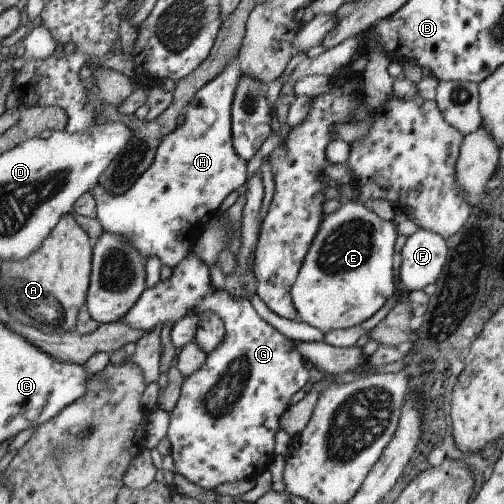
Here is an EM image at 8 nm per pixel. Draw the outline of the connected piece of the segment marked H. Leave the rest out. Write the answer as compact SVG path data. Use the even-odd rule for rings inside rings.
M237 60L228 62L219 76L195 92L184 108L183 123L161 139L151 164L125 192L112 193L99 182L90 188L102 230L126 238L144 259L155 254L161 265L172 269L191 251L221 200L246 182L247 162L234 151L230 129L231 101L240 74Z

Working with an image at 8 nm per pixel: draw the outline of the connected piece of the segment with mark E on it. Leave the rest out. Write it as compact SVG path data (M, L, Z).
M342 200L341 206L321 219L298 275L291 285L289 296L297 311L297 319L326 333L356 327L373 316L383 303L391 299L397 283L393 270L394 242L397 235L391 220L379 218L357 201Z

